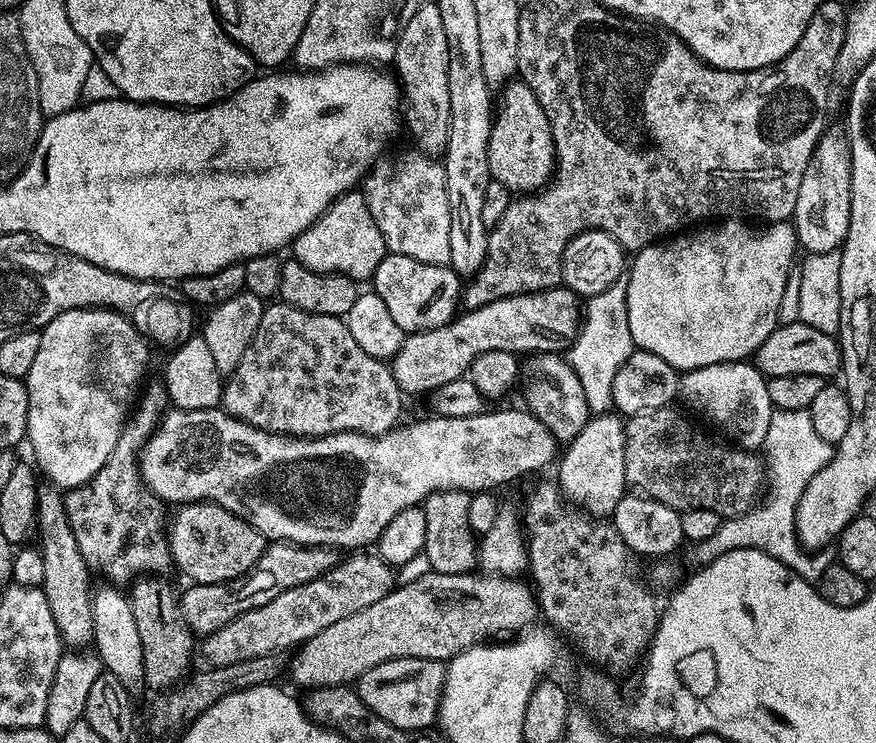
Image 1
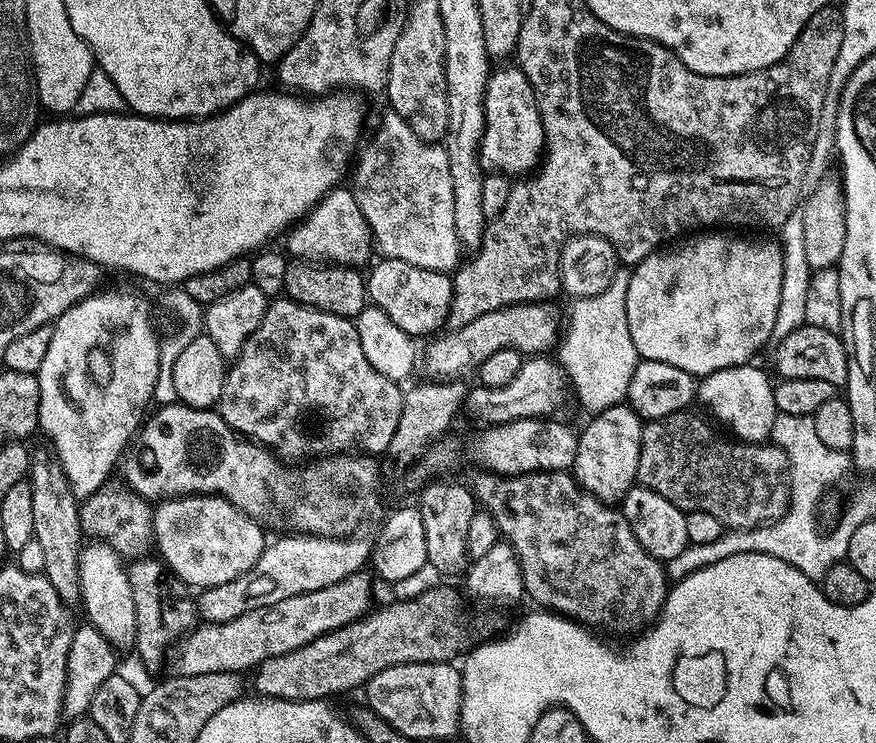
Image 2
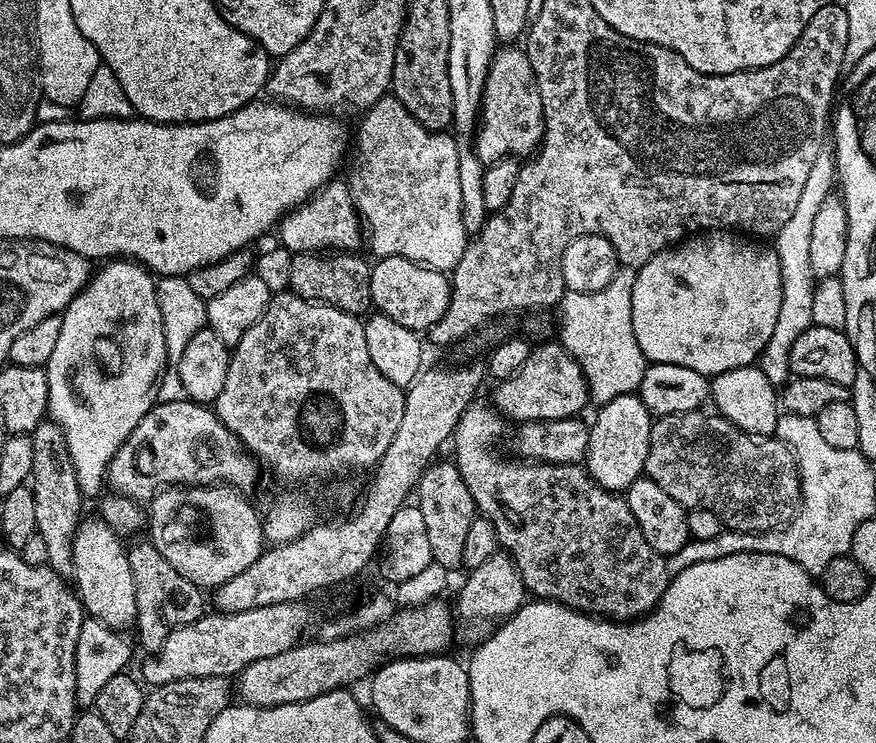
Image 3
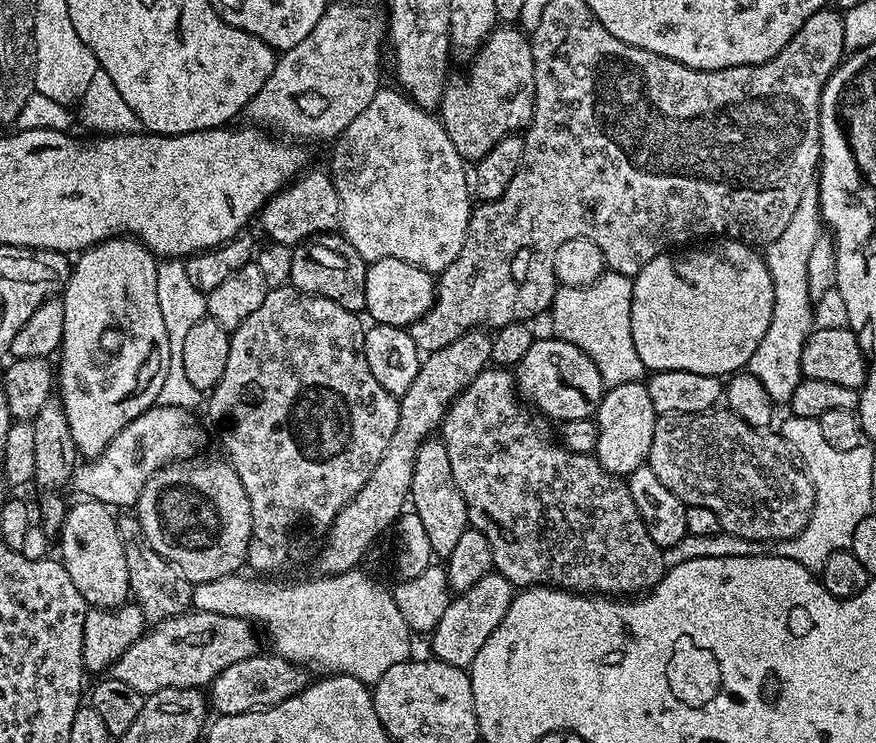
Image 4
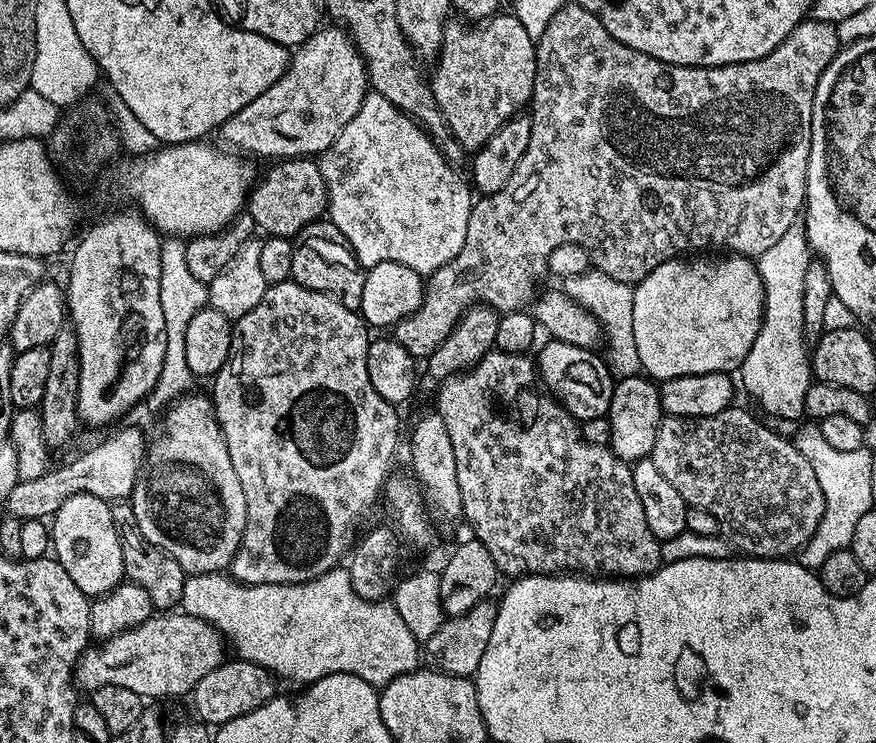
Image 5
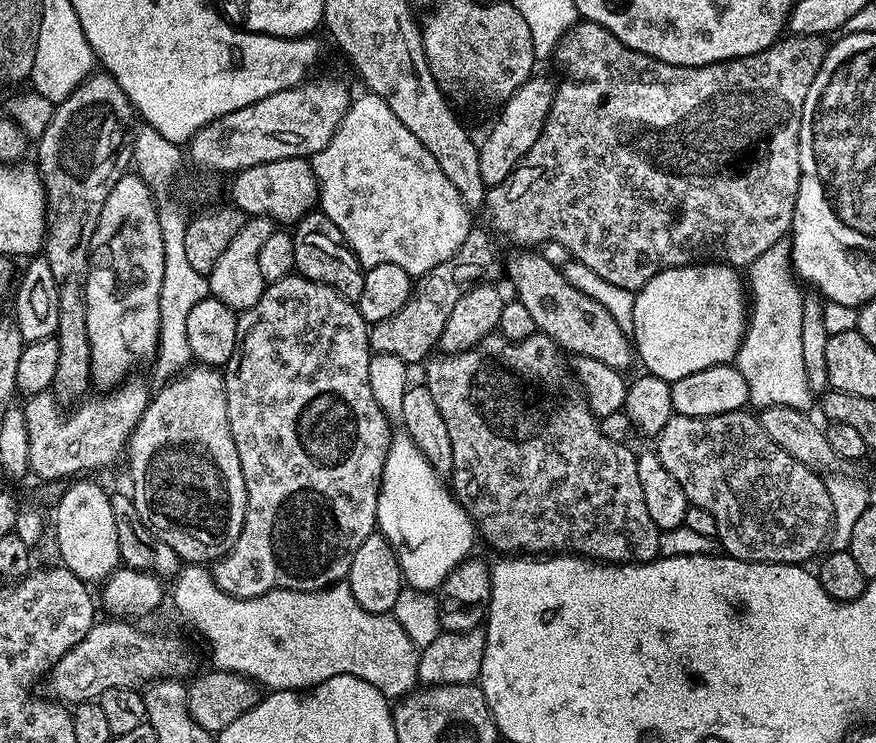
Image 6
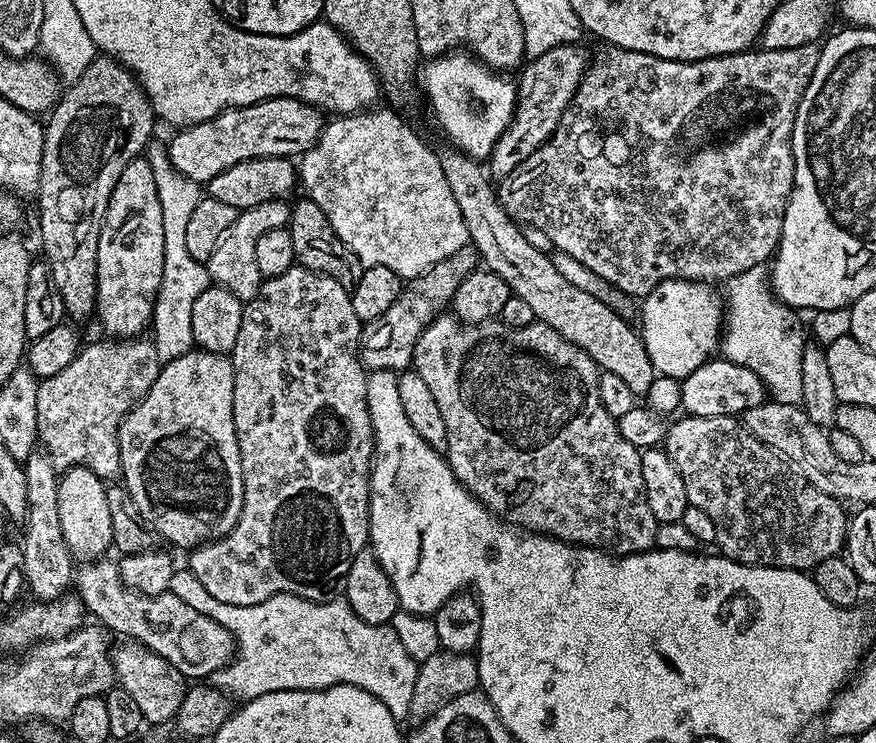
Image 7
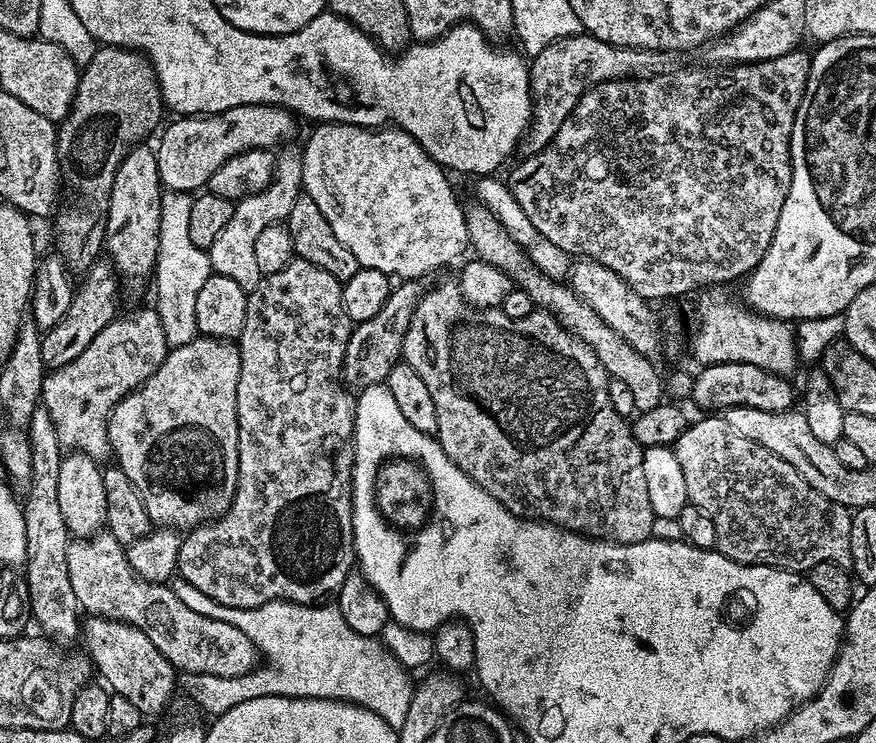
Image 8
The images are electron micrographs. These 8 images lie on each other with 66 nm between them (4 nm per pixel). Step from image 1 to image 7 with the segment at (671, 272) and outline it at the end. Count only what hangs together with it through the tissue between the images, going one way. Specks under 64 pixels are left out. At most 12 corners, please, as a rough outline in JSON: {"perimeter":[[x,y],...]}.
{"perimeter":[[702,280],[643,297],[638,331],[659,375],[717,355],[725,301]]}

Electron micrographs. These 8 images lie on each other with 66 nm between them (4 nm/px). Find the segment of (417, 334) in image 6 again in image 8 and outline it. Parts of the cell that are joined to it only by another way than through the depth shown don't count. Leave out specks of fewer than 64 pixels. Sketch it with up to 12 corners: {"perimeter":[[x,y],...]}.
{"perimeter":[[397,283],[386,306],[353,327],[342,369],[349,389],[385,383],[401,363],[426,291]]}

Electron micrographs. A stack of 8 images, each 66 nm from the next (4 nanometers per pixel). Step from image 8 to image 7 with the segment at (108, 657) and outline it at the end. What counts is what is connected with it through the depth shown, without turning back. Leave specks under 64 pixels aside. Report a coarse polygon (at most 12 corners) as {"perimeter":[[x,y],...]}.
{"perimeter":[[143,644],[111,649],[145,721],[176,716],[189,681]]}

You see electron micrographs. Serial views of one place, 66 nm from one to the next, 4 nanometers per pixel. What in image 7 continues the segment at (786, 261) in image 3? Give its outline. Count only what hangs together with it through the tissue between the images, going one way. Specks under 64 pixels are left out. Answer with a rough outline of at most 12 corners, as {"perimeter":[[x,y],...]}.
{"perimeter":[[767,265],[723,283],[723,357],[801,405],[806,328]]}

